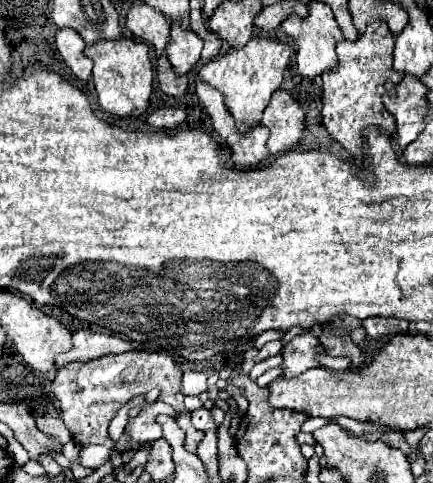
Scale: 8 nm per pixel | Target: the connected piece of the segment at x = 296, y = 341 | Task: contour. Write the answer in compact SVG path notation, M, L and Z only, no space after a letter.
M302 333L296 335L290 343L286 343L282 347L282 355L284 355L284 375L286 377L296 377L298 373L302 373L304 369L310 367L318 367L320 363L316 361L314 353L316 349L324 351L318 337L310 335L310 333Z

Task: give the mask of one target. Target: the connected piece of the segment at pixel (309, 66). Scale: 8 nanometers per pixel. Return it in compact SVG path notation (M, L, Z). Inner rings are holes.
M310 1L308 3L308 17L300 17L300 15L292 13L282 21L280 27L296 43L296 65L298 65L298 71L304 77L312 79L312 77L324 73L326 69L336 67L336 51L334 51L334 47L336 47L336 41L340 41L344 37L340 33L340 27L336 25L332 9L328 5L324 5L320 1Z

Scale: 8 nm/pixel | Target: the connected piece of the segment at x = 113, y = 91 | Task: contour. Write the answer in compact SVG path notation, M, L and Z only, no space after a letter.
M120 37L114 41L100 39L84 49L84 55L92 59L92 81L98 93L98 103L104 111L120 117L138 117L146 111L150 93L152 93L152 77L154 69L148 57L148 45L142 41L134 41L128 37Z

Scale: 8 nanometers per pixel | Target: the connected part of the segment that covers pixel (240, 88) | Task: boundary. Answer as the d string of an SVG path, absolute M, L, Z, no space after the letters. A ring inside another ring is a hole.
M252 37L244 47L236 49L230 47L224 55L218 55L210 61L206 61L198 75L208 85L216 87L226 97L226 107L236 119L236 125L242 127L242 131L250 129L252 125L260 123L260 115L264 107L270 101L270 95L280 87L284 69L292 57L294 49L288 43L274 41L270 37Z

